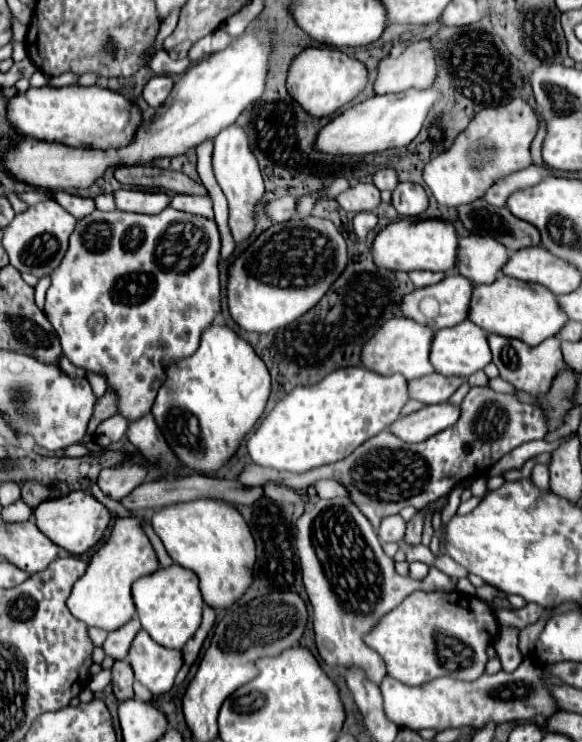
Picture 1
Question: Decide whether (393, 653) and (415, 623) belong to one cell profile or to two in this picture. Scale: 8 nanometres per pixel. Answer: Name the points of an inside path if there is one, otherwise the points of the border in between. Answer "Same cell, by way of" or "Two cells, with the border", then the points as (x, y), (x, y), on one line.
Same cell, by way of (394, 630)

